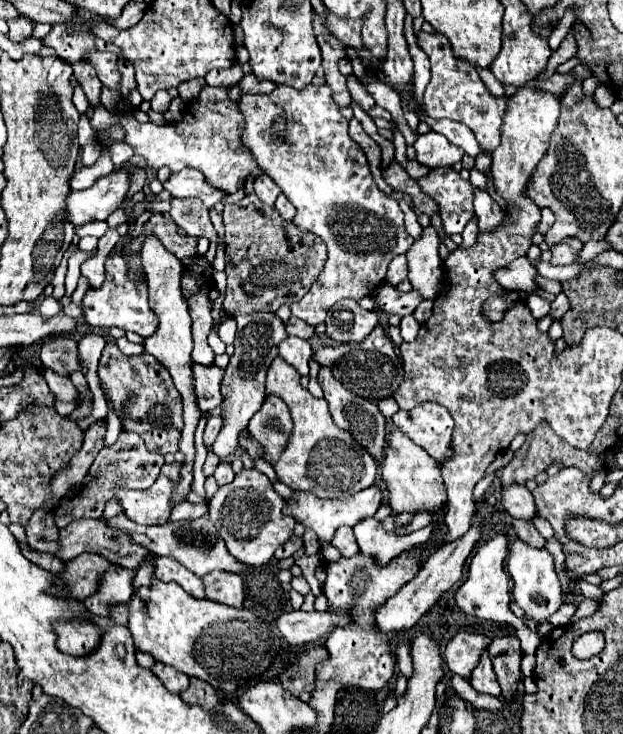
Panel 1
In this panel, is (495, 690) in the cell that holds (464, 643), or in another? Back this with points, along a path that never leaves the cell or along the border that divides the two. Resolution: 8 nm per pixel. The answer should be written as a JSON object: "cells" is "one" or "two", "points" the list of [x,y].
{"cells":"two","points":[[469,682],[473,669],[475,669],[475,667],[477,667],[477,665],[479,665],[480,663],[481,655],[484,654],[486,650],[488,650]]}

